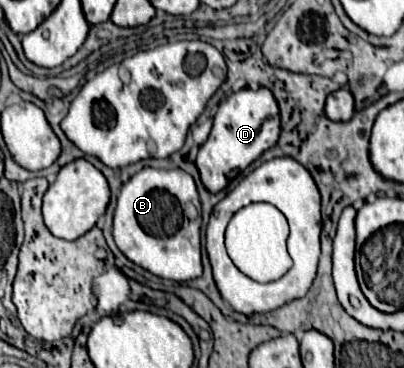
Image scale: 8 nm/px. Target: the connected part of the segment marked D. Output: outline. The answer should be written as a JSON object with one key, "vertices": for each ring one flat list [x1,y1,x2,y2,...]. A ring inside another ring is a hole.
{"vertices":[[259,87,257,91,241,89,241,91,233,93,225,103,219,105,219,111,213,117,213,129,209,133,209,139,199,147,199,153,197,153,197,159,195,159,197,161,197,169,201,173,201,181,207,187,207,191,211,191,211,193,223,191,229,185,229,181,233,181,263,151,271,149,277,143,279,131,281,131,281,125,279,125,279,105,277,105,273,93,267,87]]}

